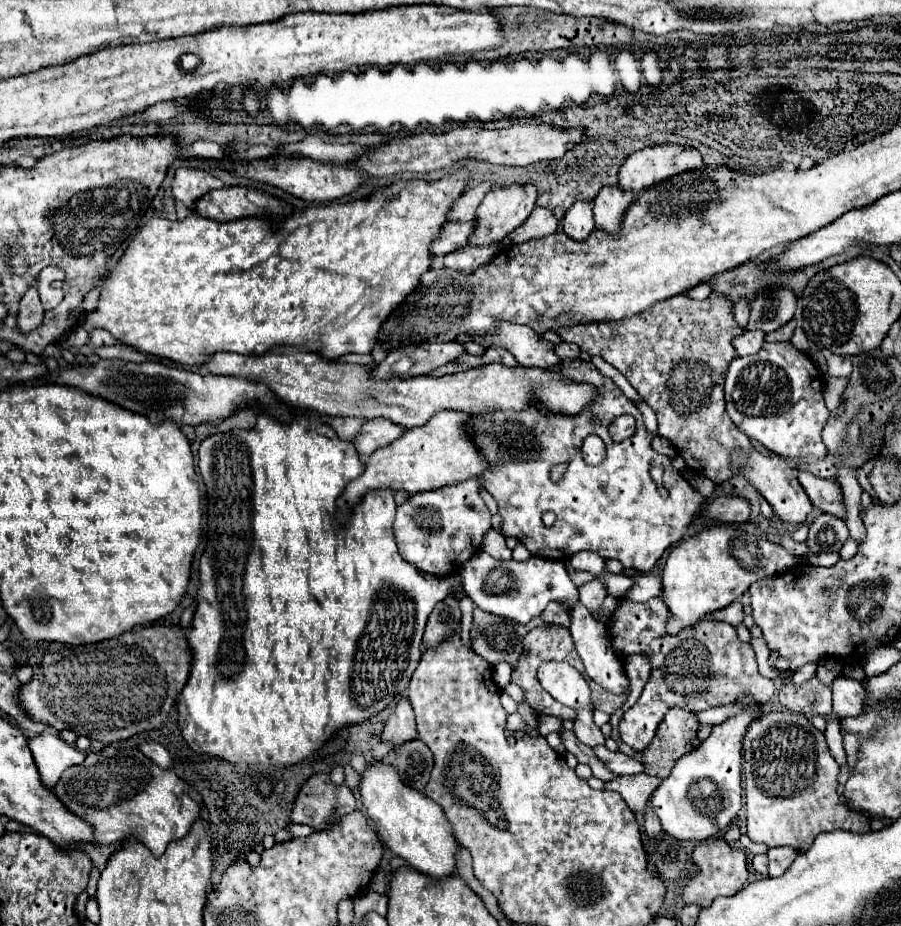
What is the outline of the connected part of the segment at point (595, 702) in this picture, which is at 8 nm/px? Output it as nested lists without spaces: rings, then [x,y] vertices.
[[[593,681],[589,683],[589,687],[591,687],[591,705],[593,705],[593,709],[605,711],[607,715],[613,715],[627,699],[627,695],[607,695],[607,691],[597,687]]]

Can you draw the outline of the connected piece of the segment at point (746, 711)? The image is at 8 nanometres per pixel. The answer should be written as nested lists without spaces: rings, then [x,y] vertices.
[[[743,695],[735,703],[741,707],[741,711],[737,715],[725,719],[723,723],[715,725],[711,735],[697,749],[683,755],[683,759],[679,759],[675,763],[671,775],[667,779],[663,779],[663,783],[657,787],[657,791],[651,797],[653,809],[655,809],[657,817],[661,819],[663,829],[677,839],[705,841],[705,839],[717,835],[719,831],[723,831],[741,809],[741,749],[743,749],[743,737],[745,737],[751,721],[757,719],[755,709],[759,707],[759,703],[751,695]]]

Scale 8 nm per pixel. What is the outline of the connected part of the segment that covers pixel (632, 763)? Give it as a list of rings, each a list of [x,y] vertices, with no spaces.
[[[599,745],[599,747],[595,747],[593,751],[595,751],[595,755],[599,755],[599,759],[601,759],[613,773],[617,773],[617,775],[639,775],[639,773],[645,771],[643,763],[639,763],[637,759],[631,759],[631,757],[619,753],[619,751],[613,753],[613,751],[609,751],[605,745]]]

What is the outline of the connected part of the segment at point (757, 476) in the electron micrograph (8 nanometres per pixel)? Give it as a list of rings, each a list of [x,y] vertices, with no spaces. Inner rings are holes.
[[[751,451],[751,455],[747,455],[749,459],[745,459],[741,473],[745,473],[749,477],[749,481],[753,483],[753,487],[759,489],[759,493],[769,501],[769,505],[773,507],[775,515],[791,525],[801,525],[807,521],[807,517],[813,513],[813,503],[809,501],[807,493],[803,491],[803,487],[797,481],[797,471],[793,471],[789,467],[789,463],[785,459],[779,457],[765,457],[757,451]]]

